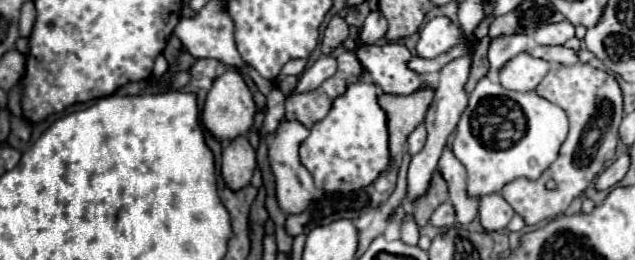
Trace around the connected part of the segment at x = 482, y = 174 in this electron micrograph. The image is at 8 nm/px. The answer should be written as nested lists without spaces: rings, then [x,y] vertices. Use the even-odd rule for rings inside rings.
[[[484,77],[476,85],[476,89],[470,93],[468,107],[460,115],[452,151],[456,159],[466,167],[468,193],[472,197],[484,197],[490,193],[498,193],[506,183],[518,177],[538,179],[550,167],[550,163],[558,157],[560,145],[564,143],[566,135],[568,135],[568,119],[558,105],[554,105],[552,101],[546,101],[536,91],[530,91],[530,93],[510,91],[510,89],[504,89],[496,79]]]

